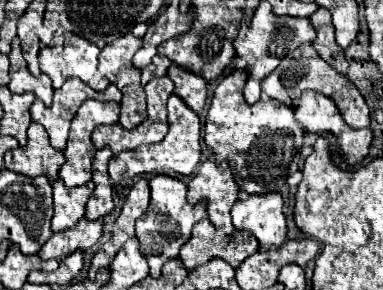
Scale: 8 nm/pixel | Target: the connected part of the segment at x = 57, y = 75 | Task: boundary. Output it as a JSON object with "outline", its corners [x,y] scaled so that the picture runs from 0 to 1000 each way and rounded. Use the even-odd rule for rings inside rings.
{"outline":[[[172,110],[167,166],[104,166],[104,241],[136,269],[136,297],[157,303],[172,269],[198,262],[245,310],[277,310],[282,276],[256,248],[256,159]]]}

